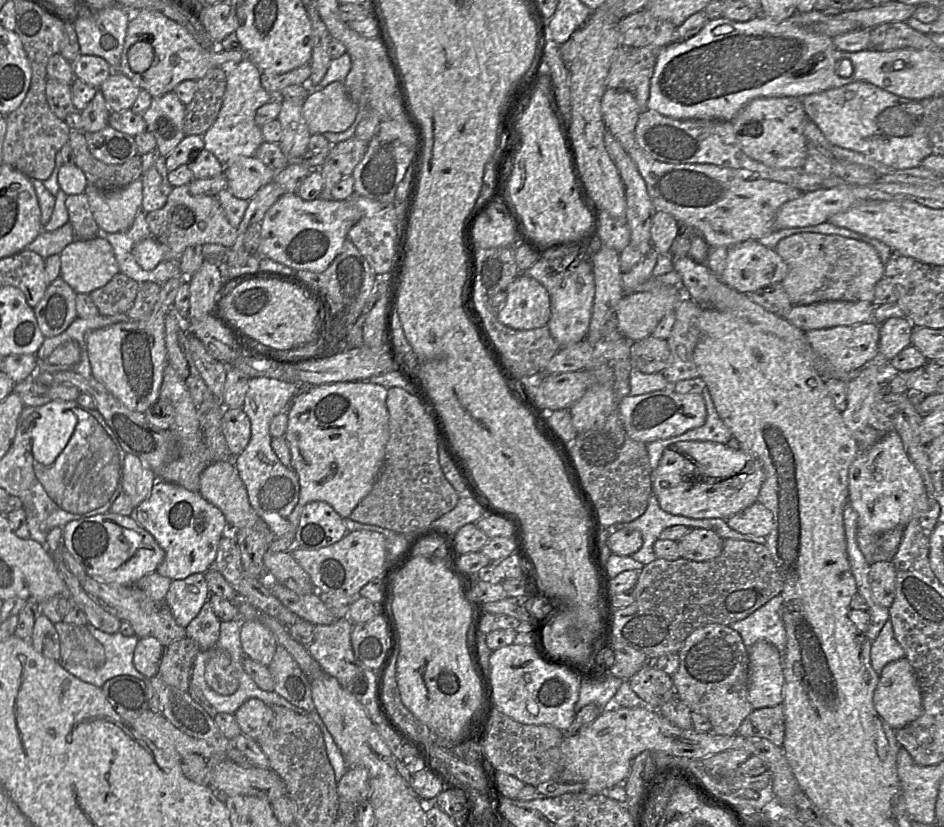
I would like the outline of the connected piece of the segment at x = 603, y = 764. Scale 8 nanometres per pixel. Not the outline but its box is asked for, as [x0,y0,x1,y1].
[559,707,802,805]

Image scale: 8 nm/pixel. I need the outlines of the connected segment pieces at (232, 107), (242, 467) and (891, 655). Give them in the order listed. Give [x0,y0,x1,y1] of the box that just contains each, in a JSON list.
[[202,58,272,165],[233,377,314,537],[870,619,905,675]]

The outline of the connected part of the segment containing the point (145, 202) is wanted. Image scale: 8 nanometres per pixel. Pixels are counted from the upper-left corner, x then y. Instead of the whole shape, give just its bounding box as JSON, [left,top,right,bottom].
[142,155,173,213]

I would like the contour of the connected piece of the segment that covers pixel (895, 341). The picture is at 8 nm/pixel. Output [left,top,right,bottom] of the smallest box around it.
[879,317,913,362]

